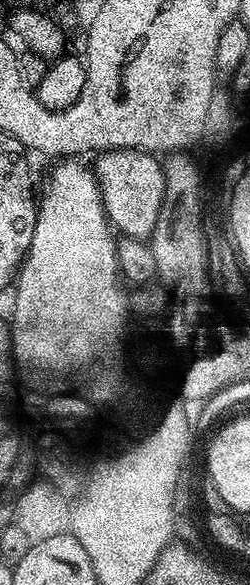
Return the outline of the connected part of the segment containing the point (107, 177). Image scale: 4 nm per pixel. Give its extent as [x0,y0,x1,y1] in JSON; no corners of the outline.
[94,148,166,241]

